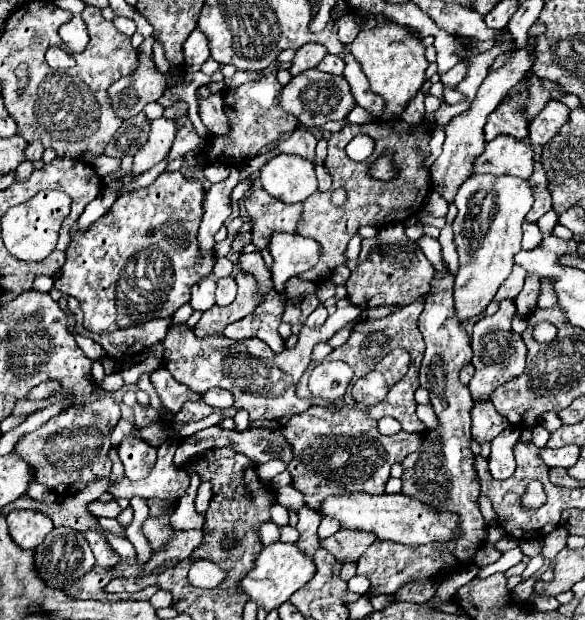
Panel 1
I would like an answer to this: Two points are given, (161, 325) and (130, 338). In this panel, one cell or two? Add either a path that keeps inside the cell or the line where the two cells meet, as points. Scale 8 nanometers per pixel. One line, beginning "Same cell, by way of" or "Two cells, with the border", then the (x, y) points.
Same cell, by way of (128, 335)

